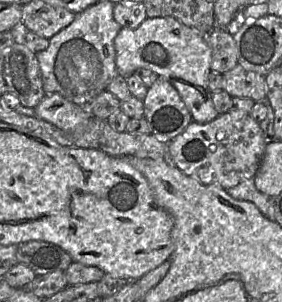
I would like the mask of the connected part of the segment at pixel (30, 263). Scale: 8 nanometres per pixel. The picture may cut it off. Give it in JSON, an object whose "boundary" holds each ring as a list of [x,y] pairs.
{"boundary":[[[33,240],[18,245],[17,261],[40,276],[53,271],[65,271],[73,259],[57,245]]]}

